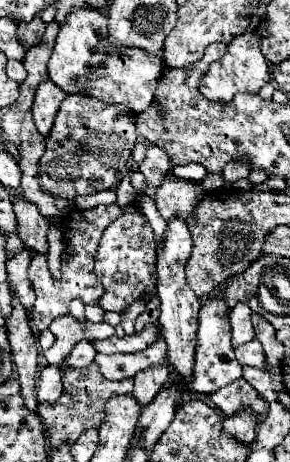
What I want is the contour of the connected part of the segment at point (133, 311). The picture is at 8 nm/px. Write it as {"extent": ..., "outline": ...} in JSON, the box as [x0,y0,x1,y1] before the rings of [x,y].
{"extent":[121,298,147,335],"outline":[[[143,298],[134,301],[123,313],[121,313],[121,326],[126,335],[135,332],[135,320],[146,308],[147,301]]]}

